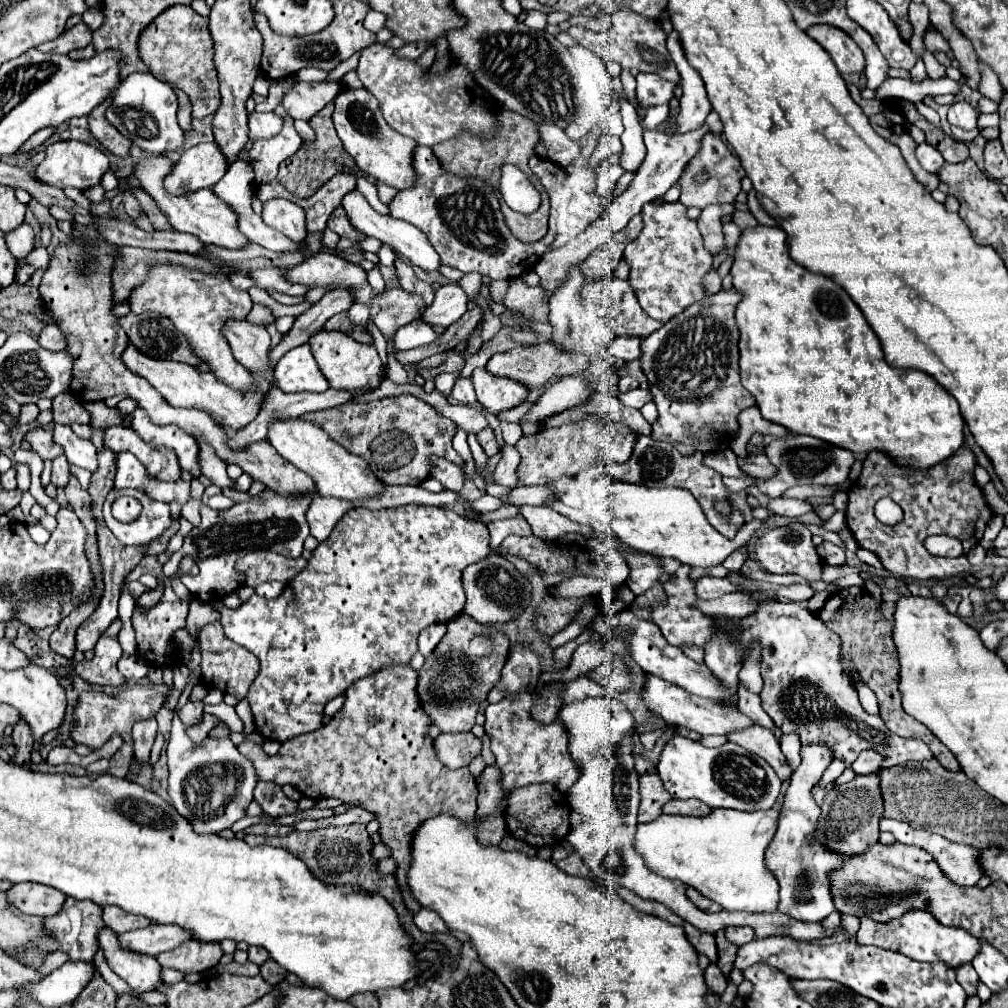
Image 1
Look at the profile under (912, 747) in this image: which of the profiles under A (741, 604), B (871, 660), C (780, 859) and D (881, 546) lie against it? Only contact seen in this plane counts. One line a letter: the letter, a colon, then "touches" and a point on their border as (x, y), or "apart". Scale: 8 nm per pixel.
A: touches (752, 612)
B: touches (839, 642)
C: touches (822, 745)
D: apart

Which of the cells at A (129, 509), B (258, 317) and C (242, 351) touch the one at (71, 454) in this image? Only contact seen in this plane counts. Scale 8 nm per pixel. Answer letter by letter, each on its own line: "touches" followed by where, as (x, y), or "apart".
A: apart
B: apart
C: apart

